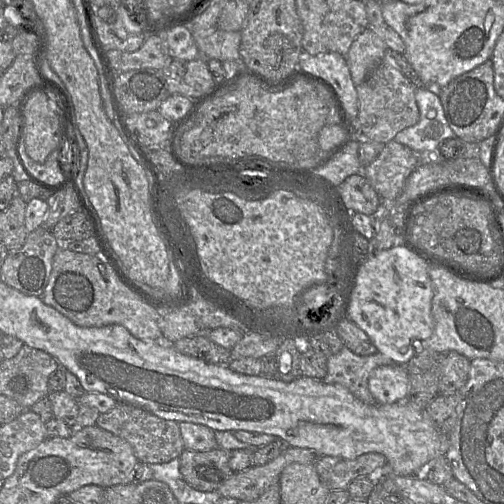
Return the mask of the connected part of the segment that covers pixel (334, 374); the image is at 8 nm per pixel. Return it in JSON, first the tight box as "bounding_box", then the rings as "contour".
{"bounding_box":[323,346,399,404],"contour":[[[344,346],[338,353],[328,357],[327,375],[323,381],[344,386],[365,404],[376,404],[368,388],[368,379],[372,370],[385,365],[399,364],[380,352],[359,356]]]}

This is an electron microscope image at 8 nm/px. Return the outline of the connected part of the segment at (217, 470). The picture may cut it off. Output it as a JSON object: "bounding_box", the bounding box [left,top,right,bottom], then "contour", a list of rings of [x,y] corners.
{"bounding_box":[179,450,235,492],"contour":[[[186,450],[179,456],[180,472],[185,482],[195,490],[213,492],[235,472],[229,467],[229,451]]]}

